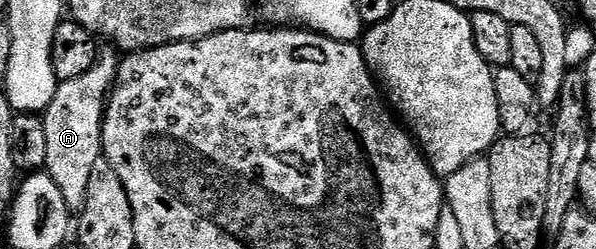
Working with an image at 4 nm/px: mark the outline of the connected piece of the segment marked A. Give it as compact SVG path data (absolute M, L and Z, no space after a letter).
M107 47L104 53L102 50L85 75L59 82L53 103L49 103L41 115L47 140L45 172L53 179L53 183L57 183L61 199L65 199L68 209L72 211L82 210L85 195L89 191L89 174L93 171L93 163L97 163L97 159L103 156L103 113L107 110L107 98L115 83L119 62L120 58L114 48Z

